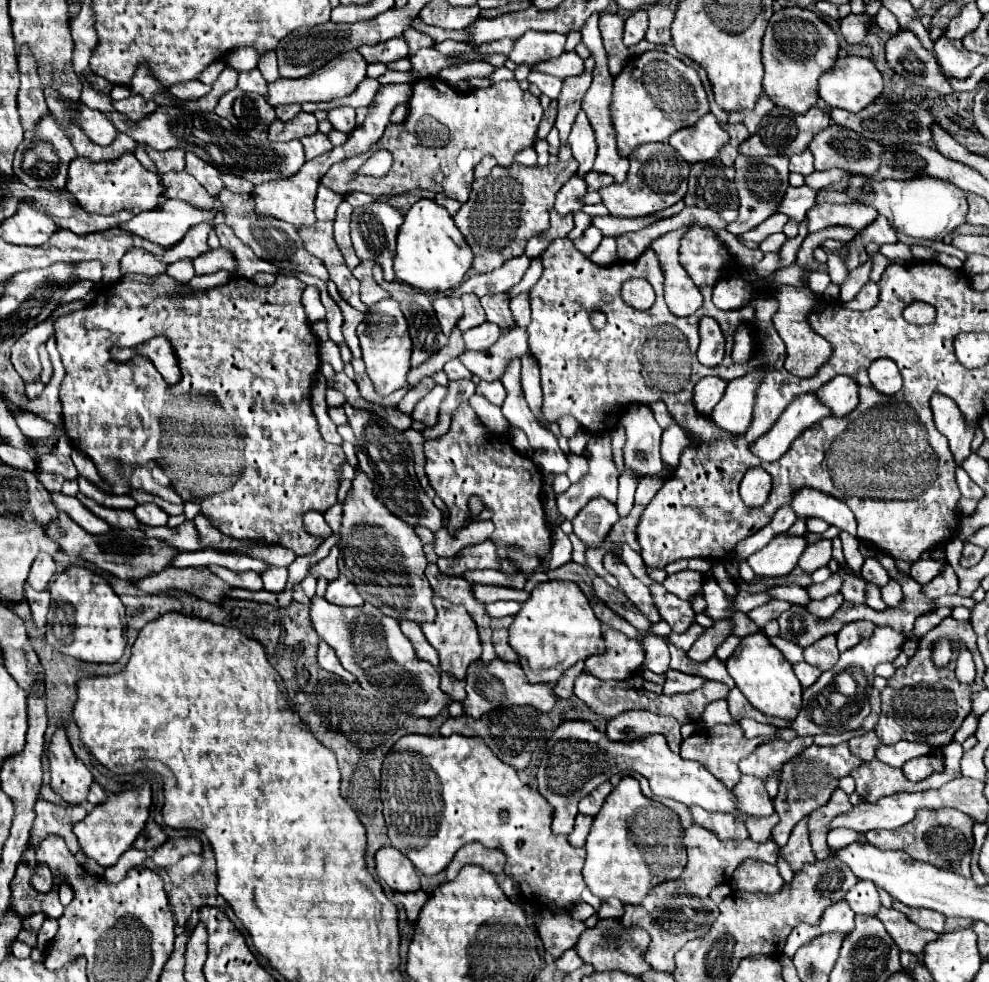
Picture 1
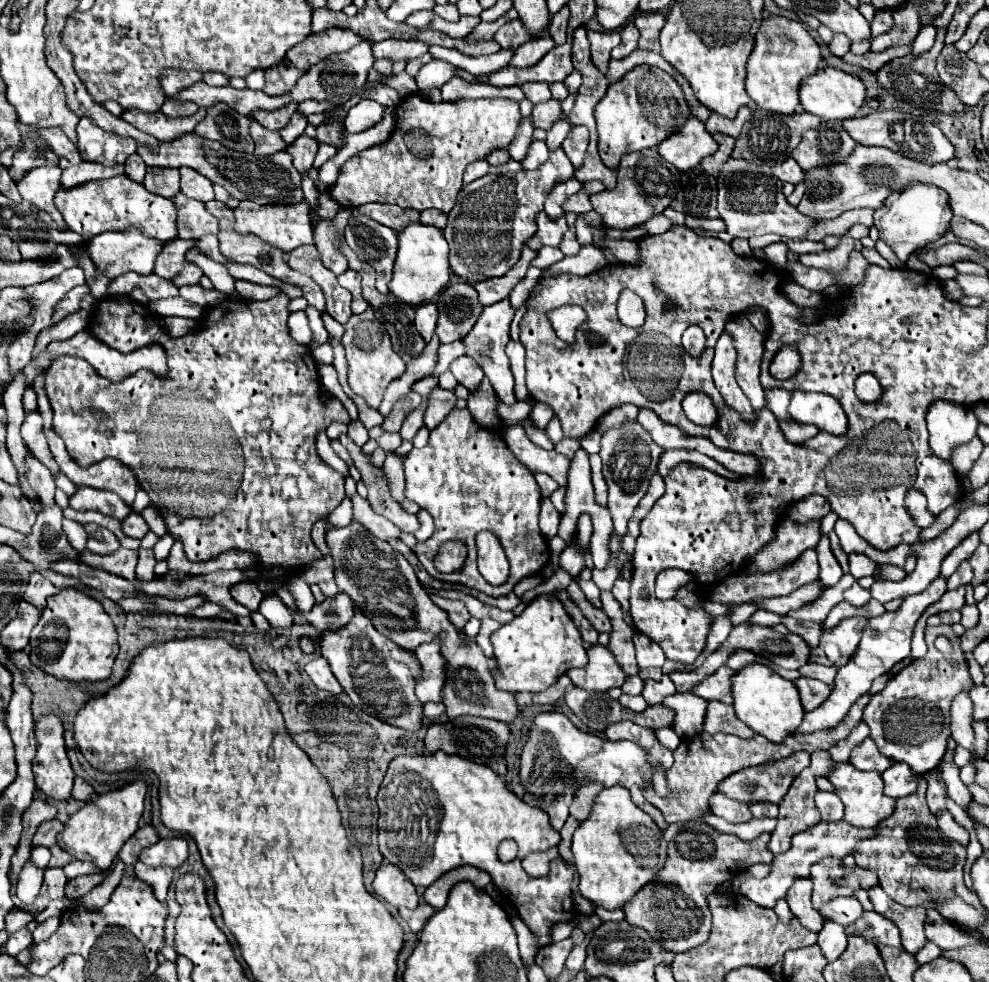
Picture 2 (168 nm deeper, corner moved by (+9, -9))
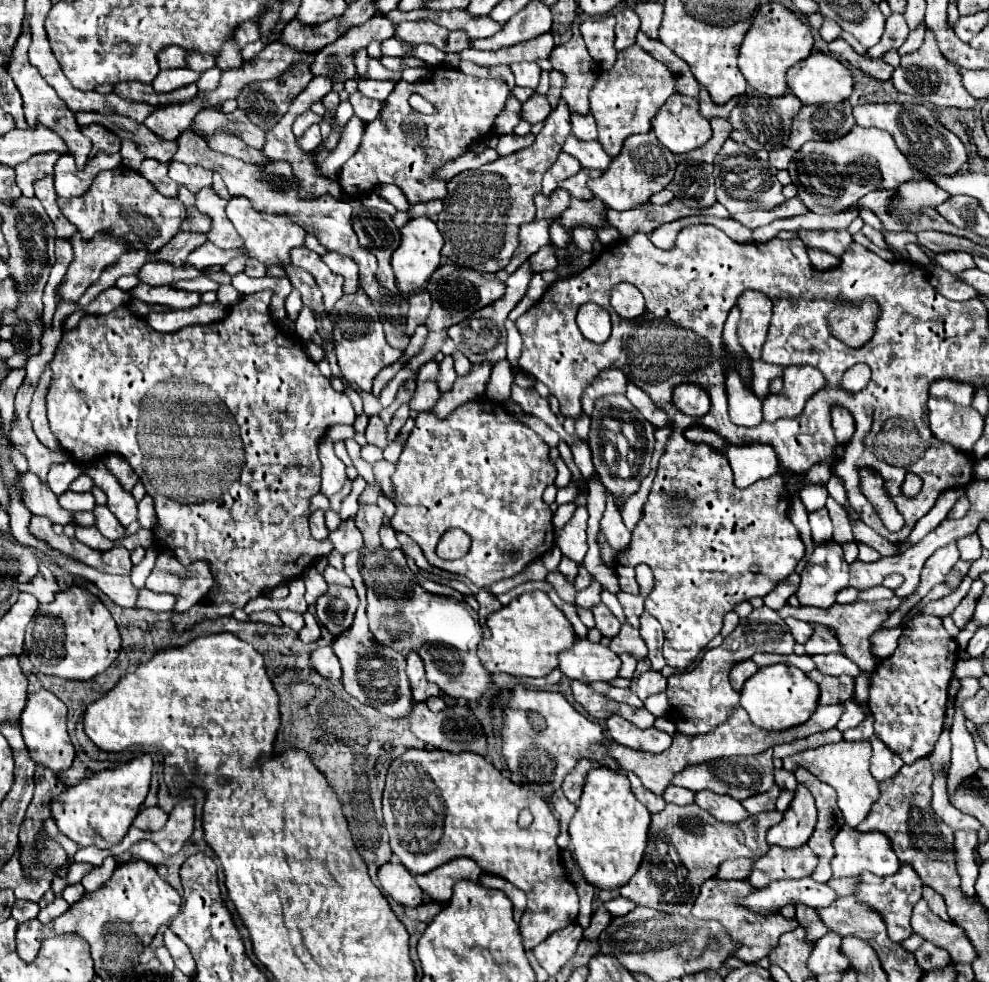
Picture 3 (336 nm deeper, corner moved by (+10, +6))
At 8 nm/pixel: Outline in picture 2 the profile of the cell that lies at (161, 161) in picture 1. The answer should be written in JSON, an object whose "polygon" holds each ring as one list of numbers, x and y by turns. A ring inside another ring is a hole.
{"polygon":[[148,166,148,172,146,172,146,178,144,178,142,184,152,194,174,198,176,192,180,190,180,174,178,174,176,168]]}

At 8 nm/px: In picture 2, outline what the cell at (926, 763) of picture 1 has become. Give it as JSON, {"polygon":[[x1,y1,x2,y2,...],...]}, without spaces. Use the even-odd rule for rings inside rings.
{"polygon":[[894,762,886,772,882,772,882,780,888,796,892,798,910,796,918,788,918,776,912,774,912,768,908,764,900,762]]}

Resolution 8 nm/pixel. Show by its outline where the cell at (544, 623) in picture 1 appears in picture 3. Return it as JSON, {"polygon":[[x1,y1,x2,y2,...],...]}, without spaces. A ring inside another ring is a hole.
{"polygon":[[543,591,515,597,509,605,487,617,487,627,491,635,481,640,477,655,489,673,503,671,515,677,545,677,557,667,557,655,575,643,571,623]]}

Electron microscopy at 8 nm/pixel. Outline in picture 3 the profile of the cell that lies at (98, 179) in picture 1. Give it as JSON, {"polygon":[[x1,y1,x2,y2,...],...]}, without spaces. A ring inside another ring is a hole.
{"polygon":[[101,171,89,193,85,197,75,197,75,199,57,199,61,213,77,227,81,237,85,241,93,239,97,233,109,233,113,237,119,237,127,243,129,249,141,249,147,253,157,253,163,249,179,231,181,221,185,219,185,205,175,197,163,197,141,177,137,171],[145,223,147,223,147,233,145,233],[151,229,157,229,153,233],[131,235,137,241,131,241]]}

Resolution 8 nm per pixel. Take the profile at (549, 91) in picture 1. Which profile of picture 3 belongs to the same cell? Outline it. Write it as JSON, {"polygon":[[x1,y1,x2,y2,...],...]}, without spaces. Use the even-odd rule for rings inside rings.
{"polygon":[[513,63,511,71,515,75,515,85,517,87,529,87,535,89,541,77,541,69,537,63]]}

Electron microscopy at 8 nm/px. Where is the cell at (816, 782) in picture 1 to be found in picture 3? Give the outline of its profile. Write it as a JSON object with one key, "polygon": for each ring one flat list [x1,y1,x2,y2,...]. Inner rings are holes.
{"polygon":[[799,785,791,807,783,813,783,821,769,829,767,843,779,847,801,847,809,841,817,825,817,809,809,789]]}

